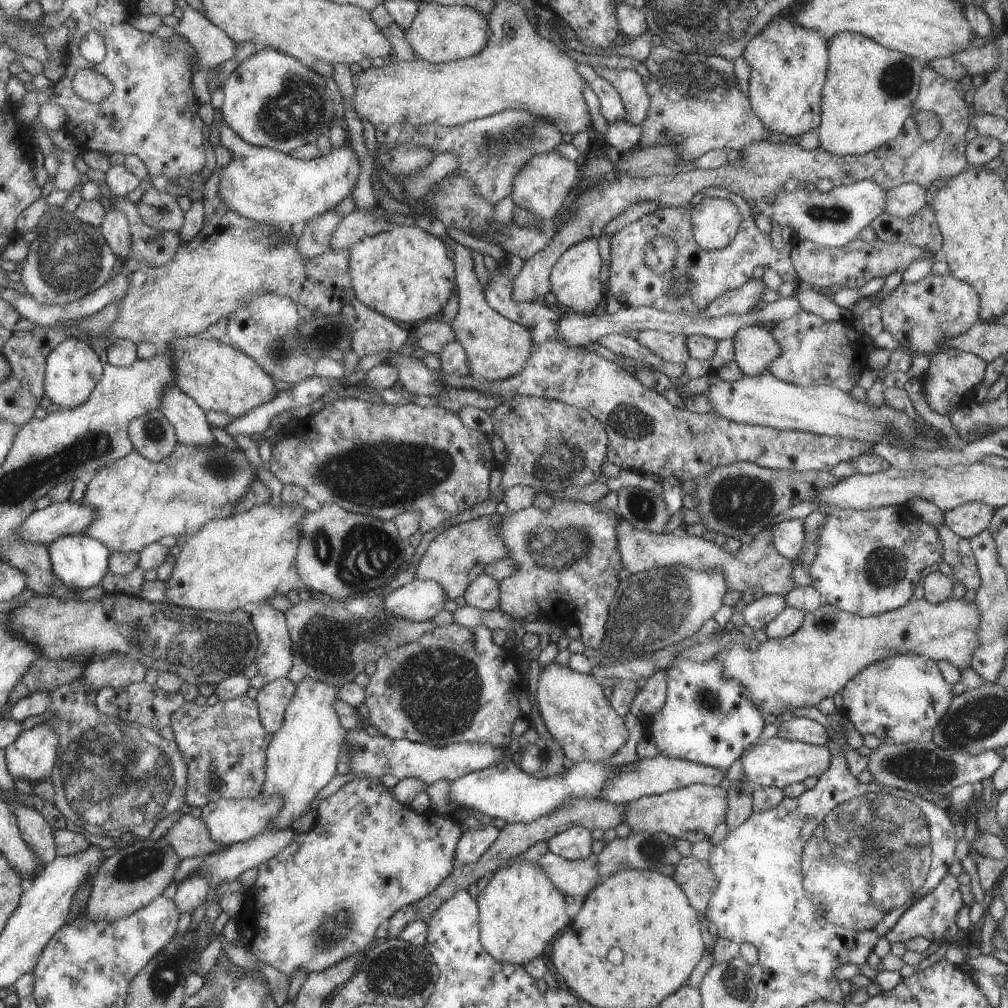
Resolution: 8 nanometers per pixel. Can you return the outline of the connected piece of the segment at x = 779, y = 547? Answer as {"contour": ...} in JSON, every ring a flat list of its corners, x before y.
{"contour":[[783,520,770,526,773,548,785,559,794,560,803,546,803,522,797,520]]}

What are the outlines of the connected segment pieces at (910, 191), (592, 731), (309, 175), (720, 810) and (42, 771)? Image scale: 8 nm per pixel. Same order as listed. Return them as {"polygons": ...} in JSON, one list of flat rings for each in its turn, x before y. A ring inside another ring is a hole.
{"polygons":[[[914,183,899,184,894,188,885,189,885,214,907,218,916,214,925,206,925,189]],[[553,662,540,670,535,688,537,709,543,724,554,740,561,746,564,759,572,763,608,760,627,740,624,718,609,705,603,687,591,674,579,674,566,665]],[[222,119,219,120,219,132,220,142,229,149,231,160,224,168,216,171,219,174,217,176,217,196,223,204,227,204,229,210,233,210,241,217,282,229,301,227,310,219,324,215,329,208,336,207,343,198,350,195,356,184,359,174,358,156,348,144,330,149,325,155,309,154,305,159,297,159,289,156,288,153,249,145,240,140]],[[692,783,684,788,662,794,640,795,637,800,623,804,623,820,630,832,664,833,673,838,695,843,708,839,728,808,727,793,719,786]],[[47,723,36,725,30,730,24,731,21,737,6,749,9,773,15,779,26,780,33,784,49,782,53,768,56,768,56,765,59,763,57,754,57,746,59,744,59,734,53,732,53,728]]]}

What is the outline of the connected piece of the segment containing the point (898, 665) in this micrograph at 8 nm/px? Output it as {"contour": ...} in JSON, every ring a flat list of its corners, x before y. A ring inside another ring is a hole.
{"contour":[[901,652,869,664,869,667,857,672,857,675,841,688,841,696,841,710,857,733,861,736,871,734,884,744,929,743,936,725,940,723,948,711,949,704,952,703,951,686,941,677,935,662,913,652]]}

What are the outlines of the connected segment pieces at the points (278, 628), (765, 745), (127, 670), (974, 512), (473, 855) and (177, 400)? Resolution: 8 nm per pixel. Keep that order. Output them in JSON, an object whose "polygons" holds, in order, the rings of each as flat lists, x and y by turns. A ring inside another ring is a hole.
{"polygons":[[[261,600,258,606,251,610,249,616,253,620,253,625,256,626,257,637,260,640,256,660,253,660,252,673,261,676,267,683,286,678,292,669,292,644,288,636,287,618,284,612,276,610,267,601]],[[773,736,757,744,749,744,748,752,741,752,740,768,749,783,753,785,776,787,783,789,794,782,802,782,804,778,813,776,818,778,829,766,829,748,811,745,795,740,786,740]],[[122,653,109,654,106,660,93,659,86,666,85,682,89,690,101,691,106,687,125,687,143,681,145,666,131,656]],[[972,501,943,513,944,524,960,538,969,539,988,528,995,510]],[[486,821,483,828,469,827,456,845,455,866,477,862,487,848,495,842,499,827]],[[178,387,165,392,160,411,176,430,178,443,189,446,209,446,209,448,217,444,205,420,205,413]]]}

